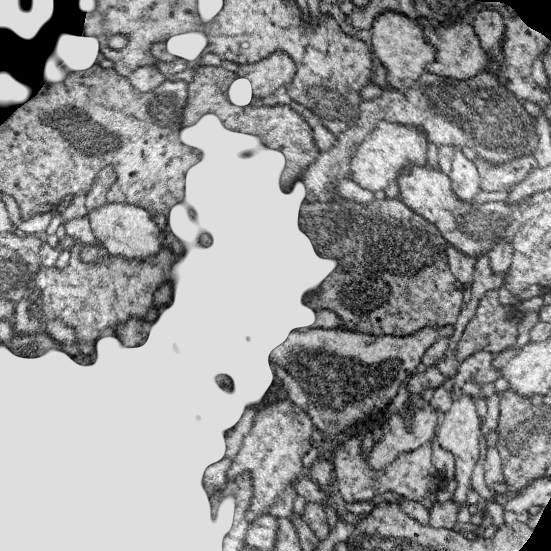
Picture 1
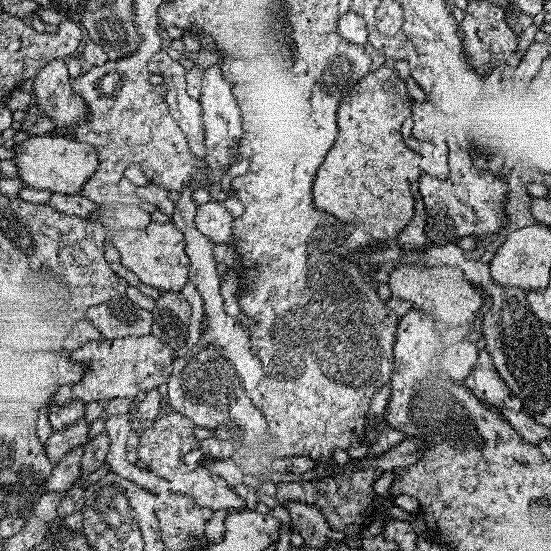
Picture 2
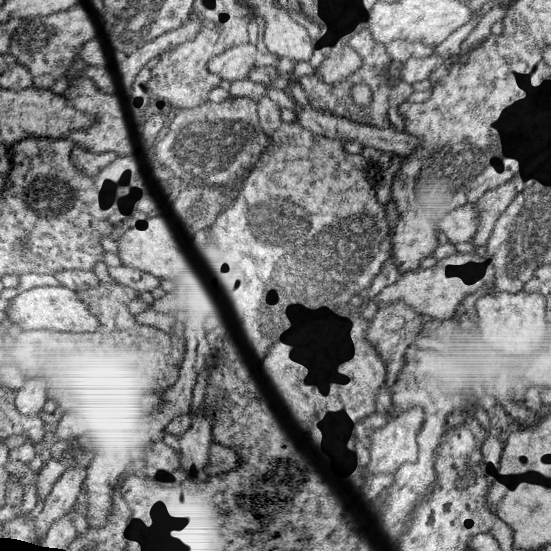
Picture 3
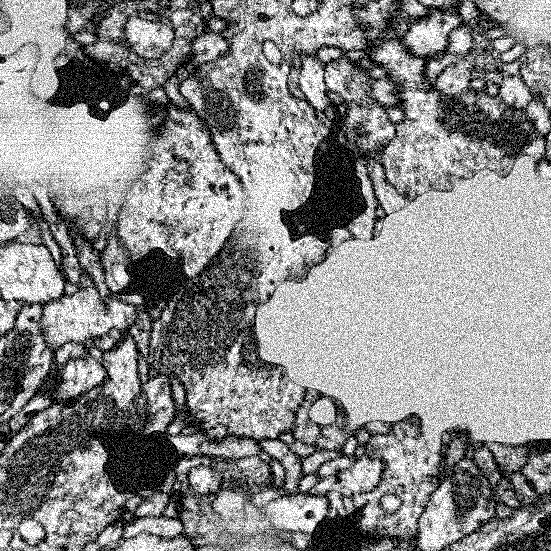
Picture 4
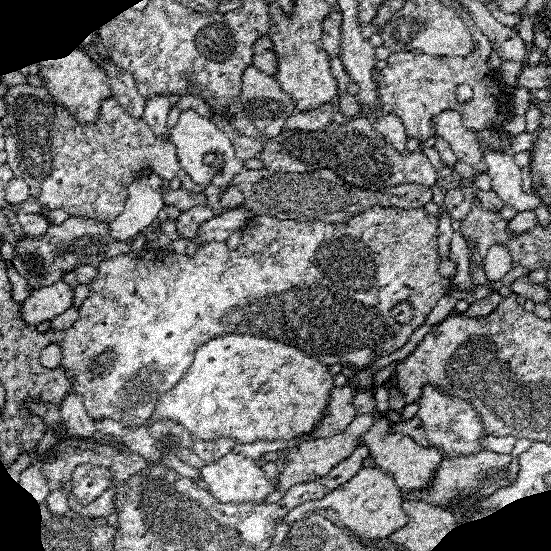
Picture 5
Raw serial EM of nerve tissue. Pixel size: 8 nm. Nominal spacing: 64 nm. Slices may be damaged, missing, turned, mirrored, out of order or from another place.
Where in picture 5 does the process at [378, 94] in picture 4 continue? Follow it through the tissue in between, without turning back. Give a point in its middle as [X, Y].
[34, 224]

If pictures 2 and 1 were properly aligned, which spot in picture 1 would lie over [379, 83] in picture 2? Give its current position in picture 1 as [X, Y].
[204, 88]

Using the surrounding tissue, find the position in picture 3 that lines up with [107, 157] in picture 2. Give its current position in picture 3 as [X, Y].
[113, 327]

